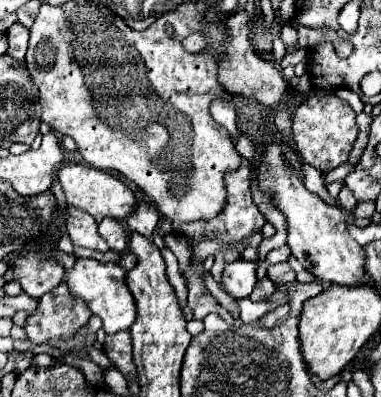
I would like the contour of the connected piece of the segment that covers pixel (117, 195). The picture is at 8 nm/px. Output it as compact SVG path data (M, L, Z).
M65 165L65 167L61 167L61 171L57 171L57 179L59 177L61 177L59 183L61 183L61 187L65 191L65 197L67 197L67 205L81 207L89 215L93 215L93 219L97 223L103 217L125 219L133 211L133 207L137 203L133 191L125 183L121 183L115 175L109 175L105 171L91 169L87 165Z

